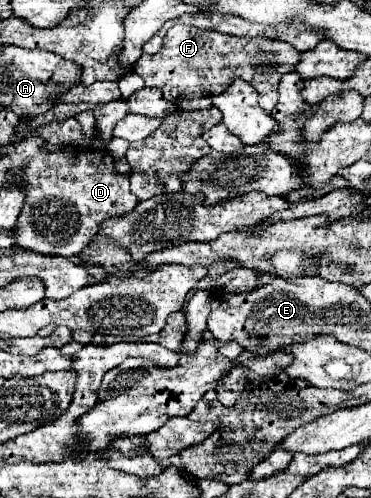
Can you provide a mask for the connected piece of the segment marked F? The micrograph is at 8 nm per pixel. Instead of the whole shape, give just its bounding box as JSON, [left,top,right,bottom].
[134,24,300,112]

